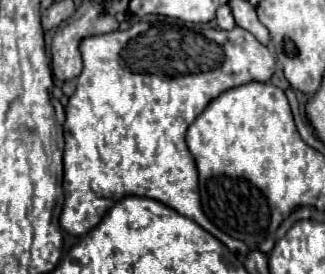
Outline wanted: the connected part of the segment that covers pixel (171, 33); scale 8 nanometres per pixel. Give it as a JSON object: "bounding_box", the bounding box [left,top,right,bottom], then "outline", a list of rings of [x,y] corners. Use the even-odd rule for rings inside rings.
{"bounding_box":[61,20,275,258],"outline":[[[167,20],[163,24],[135,22],[125,32],[109,32],[87,38],[81,42],[81,54],[83,72],[65,110],[65,206],[61,214],[61,226],[75,236],[87,234],[99,224],[99,218],[103,218],[103,214],[115,206],[115,202],[123,200],[125,196],[145,196],[179,210],[179,214],[195,220],[232,252],[245,258],[249,254],[247,245],[215,228],[201,210],[197,168],[187,148],[185,134],[189,124],[221,92],[249,82],[269,82],[273,78],[275,58],[269,48],[239,26],[229,32],[215,28],[195,30],[193,36],[193,26],[179,20]]]}

